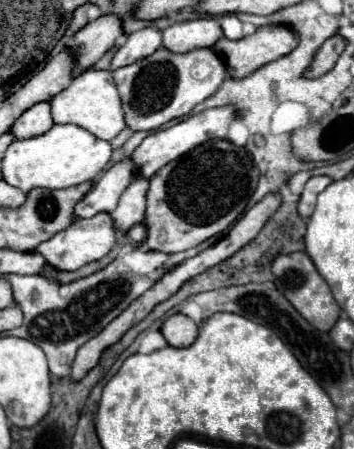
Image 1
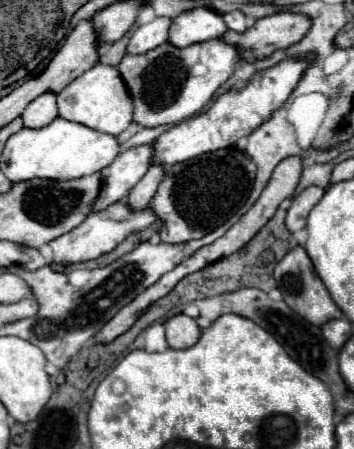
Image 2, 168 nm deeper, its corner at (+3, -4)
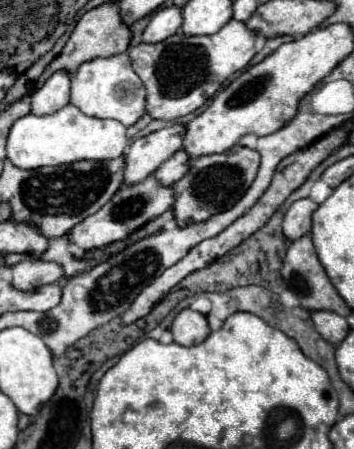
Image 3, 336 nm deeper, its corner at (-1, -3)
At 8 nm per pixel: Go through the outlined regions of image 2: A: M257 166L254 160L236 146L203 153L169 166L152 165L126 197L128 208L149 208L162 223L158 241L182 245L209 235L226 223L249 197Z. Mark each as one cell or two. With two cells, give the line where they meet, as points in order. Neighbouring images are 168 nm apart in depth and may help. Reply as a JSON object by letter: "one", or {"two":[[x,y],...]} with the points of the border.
{"A":{"two":[[163,166],[161,180],[148,204],[149,207]]}}

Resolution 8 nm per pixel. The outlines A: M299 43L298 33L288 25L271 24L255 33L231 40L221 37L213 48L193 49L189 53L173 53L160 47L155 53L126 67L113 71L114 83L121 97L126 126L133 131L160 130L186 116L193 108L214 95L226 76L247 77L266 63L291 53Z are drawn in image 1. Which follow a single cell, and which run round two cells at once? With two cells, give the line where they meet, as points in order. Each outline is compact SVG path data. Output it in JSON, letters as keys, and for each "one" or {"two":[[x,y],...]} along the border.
{"A":{"two":[[211,48],[224,60],[228,75]]}}

